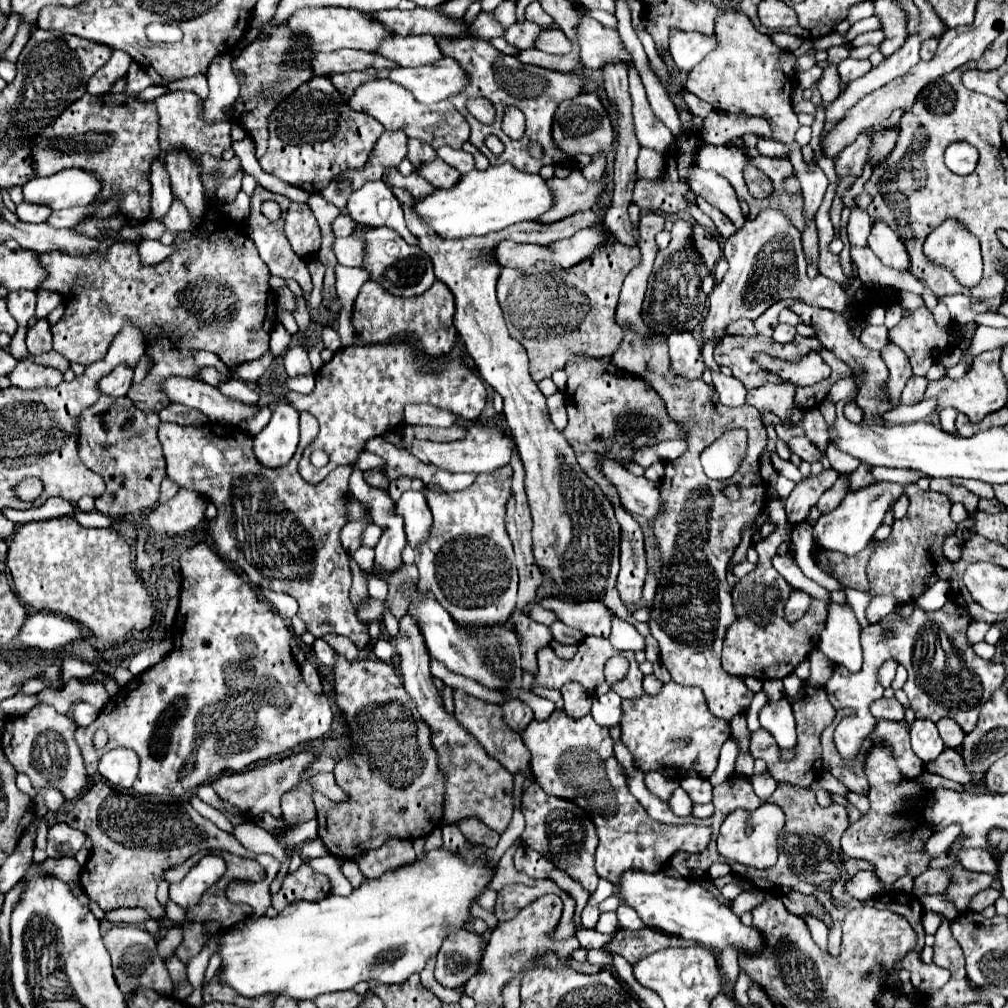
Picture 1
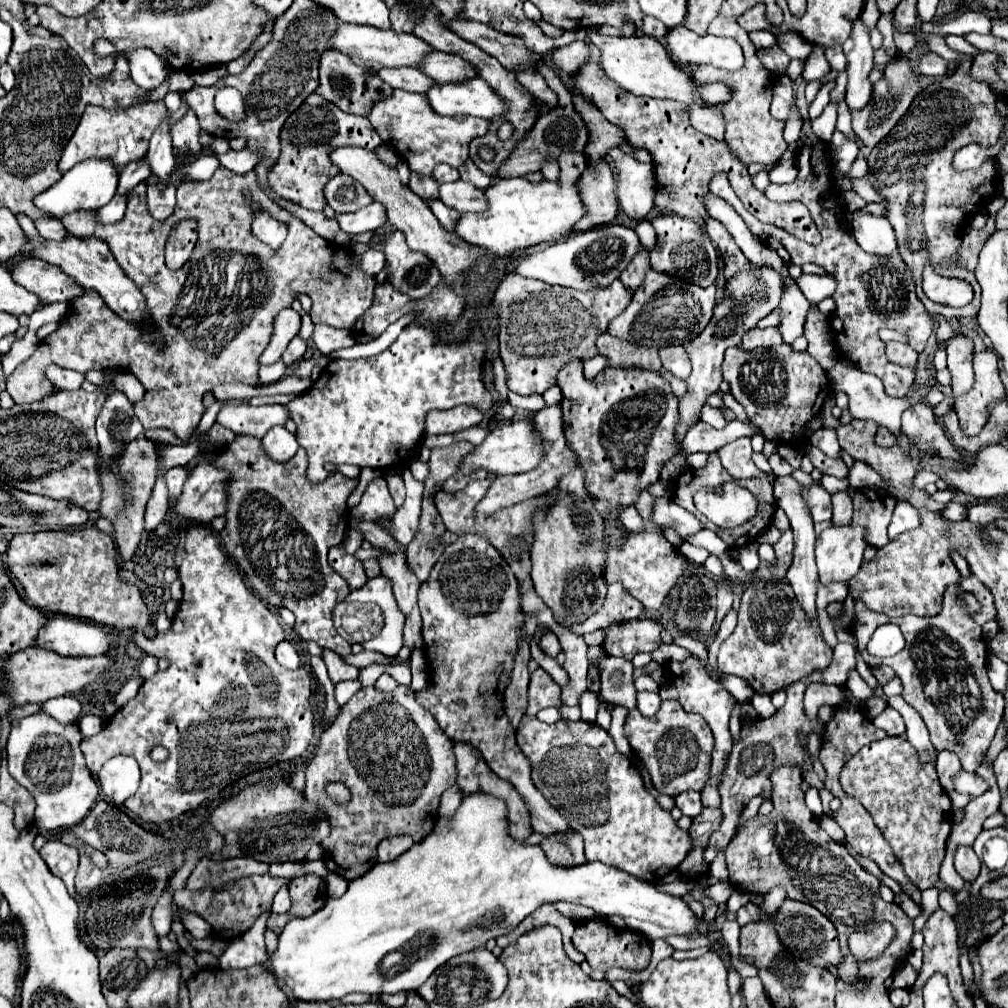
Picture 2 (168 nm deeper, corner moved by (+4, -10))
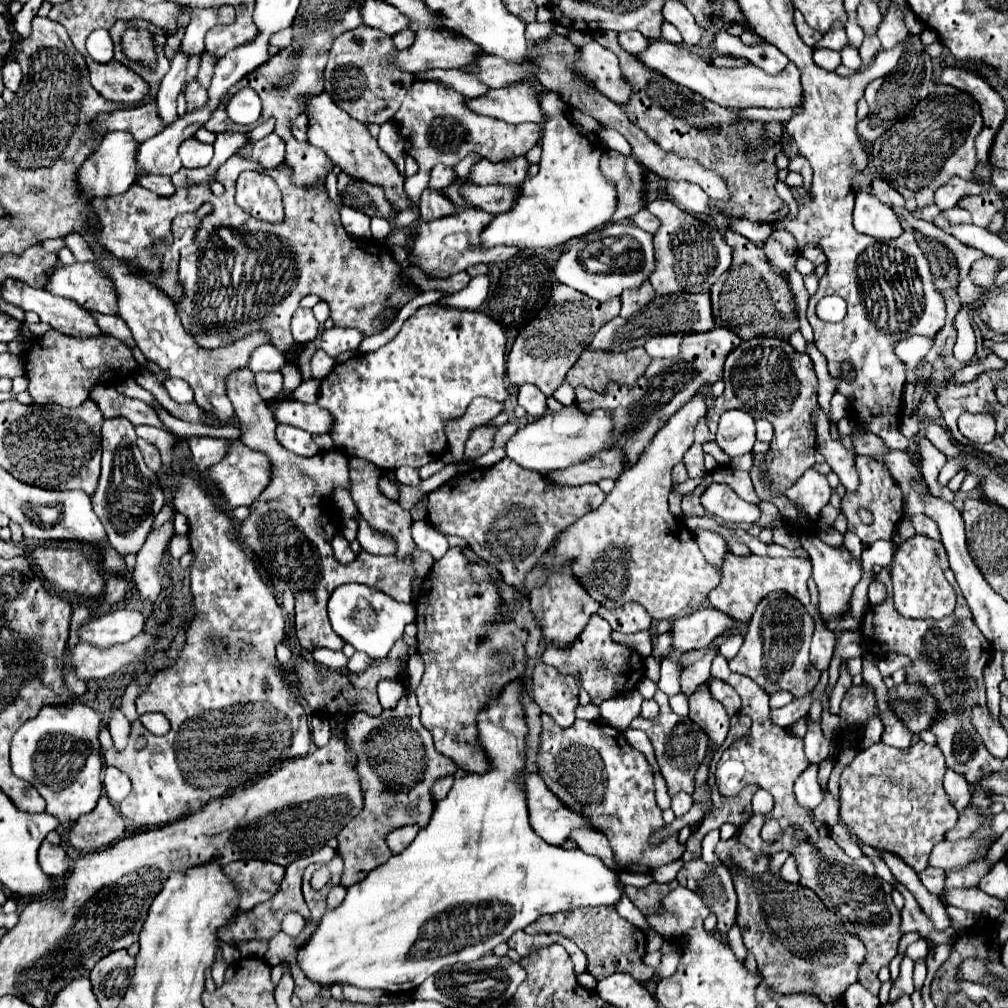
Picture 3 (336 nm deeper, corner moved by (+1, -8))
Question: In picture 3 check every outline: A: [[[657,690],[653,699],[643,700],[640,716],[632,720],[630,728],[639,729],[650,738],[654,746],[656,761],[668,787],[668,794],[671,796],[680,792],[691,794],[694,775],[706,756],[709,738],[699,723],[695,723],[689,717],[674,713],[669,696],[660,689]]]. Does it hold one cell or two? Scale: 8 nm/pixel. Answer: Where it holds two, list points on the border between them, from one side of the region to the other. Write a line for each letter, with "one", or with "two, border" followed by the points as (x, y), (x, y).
A: two, border (653, 698), (658, 706), (657, 715), (650, 719), (640, 716)

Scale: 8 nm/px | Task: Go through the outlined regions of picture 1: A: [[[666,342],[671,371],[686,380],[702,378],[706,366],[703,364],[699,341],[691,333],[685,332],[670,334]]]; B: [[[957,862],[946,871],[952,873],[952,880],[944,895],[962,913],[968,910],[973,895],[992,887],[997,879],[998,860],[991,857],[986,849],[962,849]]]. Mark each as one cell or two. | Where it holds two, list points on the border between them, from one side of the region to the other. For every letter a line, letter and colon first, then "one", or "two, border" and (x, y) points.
A: one
B: two, border (957, 862), (966, 869), (977, 872), (989, 872), (996, 875)

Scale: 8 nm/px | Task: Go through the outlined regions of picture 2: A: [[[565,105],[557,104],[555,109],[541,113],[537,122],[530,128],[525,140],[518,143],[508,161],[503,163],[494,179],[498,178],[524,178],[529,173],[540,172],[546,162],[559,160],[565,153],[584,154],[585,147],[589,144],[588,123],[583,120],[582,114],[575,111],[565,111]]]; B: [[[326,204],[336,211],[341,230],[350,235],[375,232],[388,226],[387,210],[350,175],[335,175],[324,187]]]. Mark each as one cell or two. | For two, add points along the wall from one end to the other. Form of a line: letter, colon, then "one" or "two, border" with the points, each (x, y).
A: one
B: two, border (373, 200), (356, 210), (336, 213)

